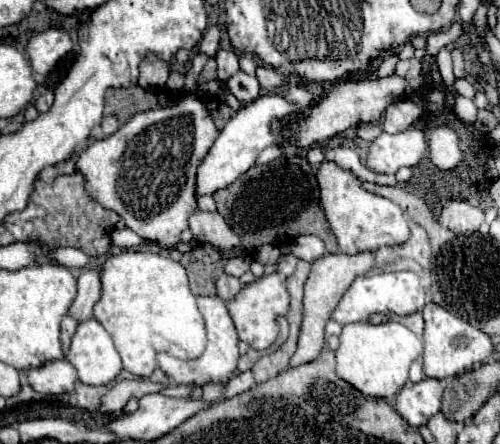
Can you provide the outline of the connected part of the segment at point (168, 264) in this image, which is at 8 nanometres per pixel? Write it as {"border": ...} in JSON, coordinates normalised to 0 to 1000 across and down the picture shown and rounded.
{"border":[[[246,565],[210,588],[202,637],[206,669],[190,687],[186,714],[222,750],[230,786],[246,809],[246,831],[294,854],[314,827],[310,804],[318,791],[366,813],[406,800],[414,784],[414,741],[362,592],[302,565]]]}

